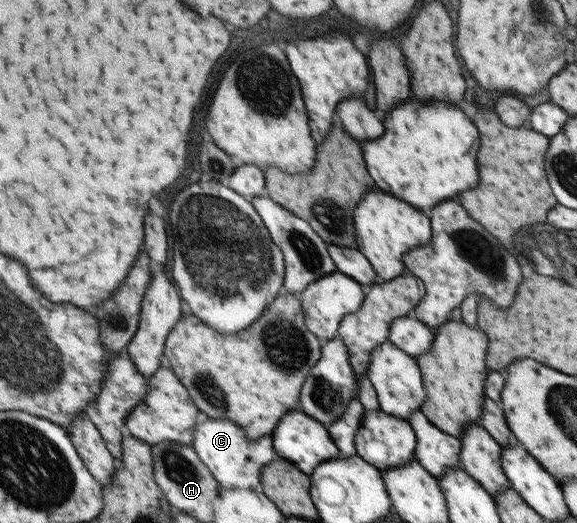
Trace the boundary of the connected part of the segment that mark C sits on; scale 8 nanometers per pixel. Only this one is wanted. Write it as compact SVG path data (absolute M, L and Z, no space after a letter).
M206 417L199 421L195 428L195 440L191 445L220 486L226 489L260 489L260 476L264 466L280 458L276 453L274 440L269 435L250 439L243 427L237 426L231 419L219 417Z

